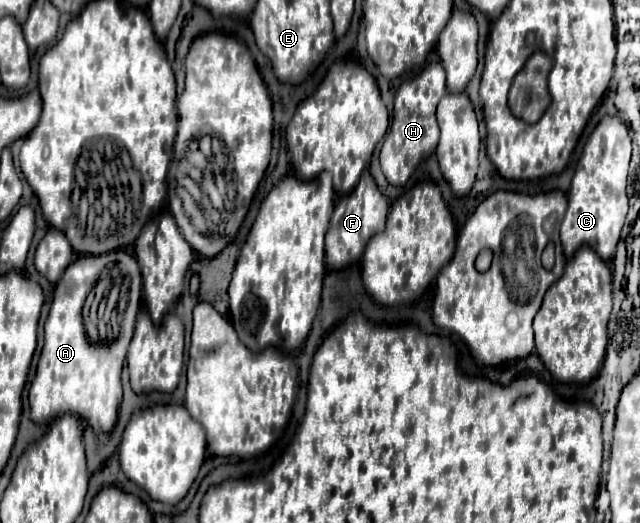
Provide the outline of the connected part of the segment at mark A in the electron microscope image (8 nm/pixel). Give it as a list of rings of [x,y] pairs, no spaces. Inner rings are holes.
[[[116,250],[100,256],[78,256],[76,262],[64,270],[62,278],[56,284],[52,308],[44,324],[44,348],[28,394],[34,422],[44,424],[54,416],[74,412],[76,416],[84,418],[98,434],[106,434],[114,428],[118,406],[122,400],[120,374],[128,352],[128,344],[132,340],[134,320],[140,308],[140,290],[142,276],[138,272],[138,262],[126,250]],[[112,264],[118,264],[120,270],[126,276],[130,276],[130,310],[124,312],[124,328],[120,328],[118,338],[94,344],[90,342],[88,332],[84,328],[82,308],[90,288],[96,284],[104,266]]]

